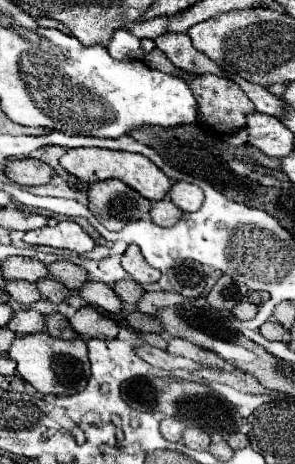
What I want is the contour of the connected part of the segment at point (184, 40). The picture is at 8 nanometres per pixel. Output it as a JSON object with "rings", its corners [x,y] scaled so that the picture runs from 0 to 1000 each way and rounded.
{"rings":[[[549,73],[522,86],[522,95],[563,116],[563,125],[610,151],[651,155],[651,159],[725,159],[725,164],[753,164],[773,168],[766,155],[725,134],[712,129],[692,112],[671,112],[637,73]]]}

